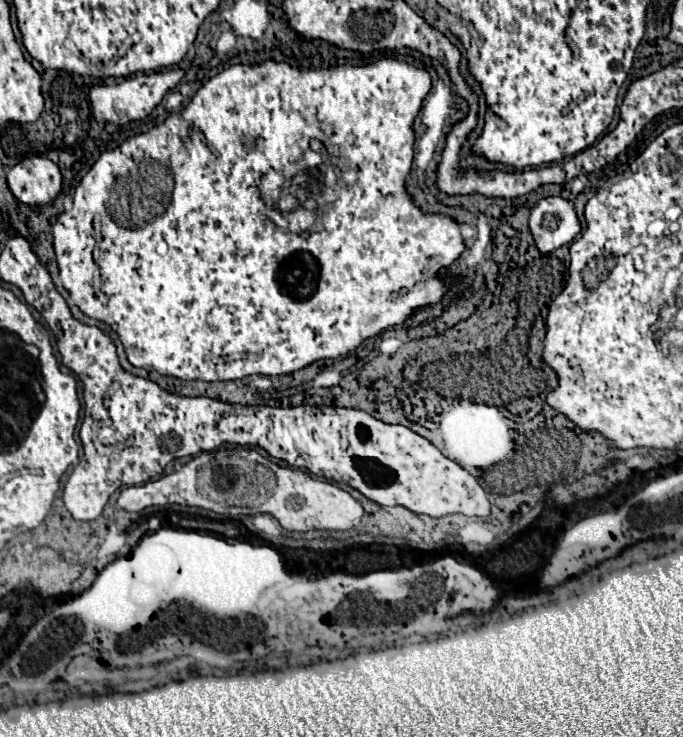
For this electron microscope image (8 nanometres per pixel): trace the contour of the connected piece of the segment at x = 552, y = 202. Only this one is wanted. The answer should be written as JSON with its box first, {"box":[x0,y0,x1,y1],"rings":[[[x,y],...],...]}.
{"box":[530,197,582,253],"rings":[[[544,197],[530,213],[530,231],[542,253],[570,243],[580,229],[582,225],[574,205],[562,197]]]}

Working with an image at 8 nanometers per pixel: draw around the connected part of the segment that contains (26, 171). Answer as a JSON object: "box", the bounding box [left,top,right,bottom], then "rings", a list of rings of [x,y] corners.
{"box":[8,157,62,205],"rings":[[[26,157],[8,171],[8,187],[18,201],[26,205],[42,205],[60,193],[62,173],[48,157]]]}

